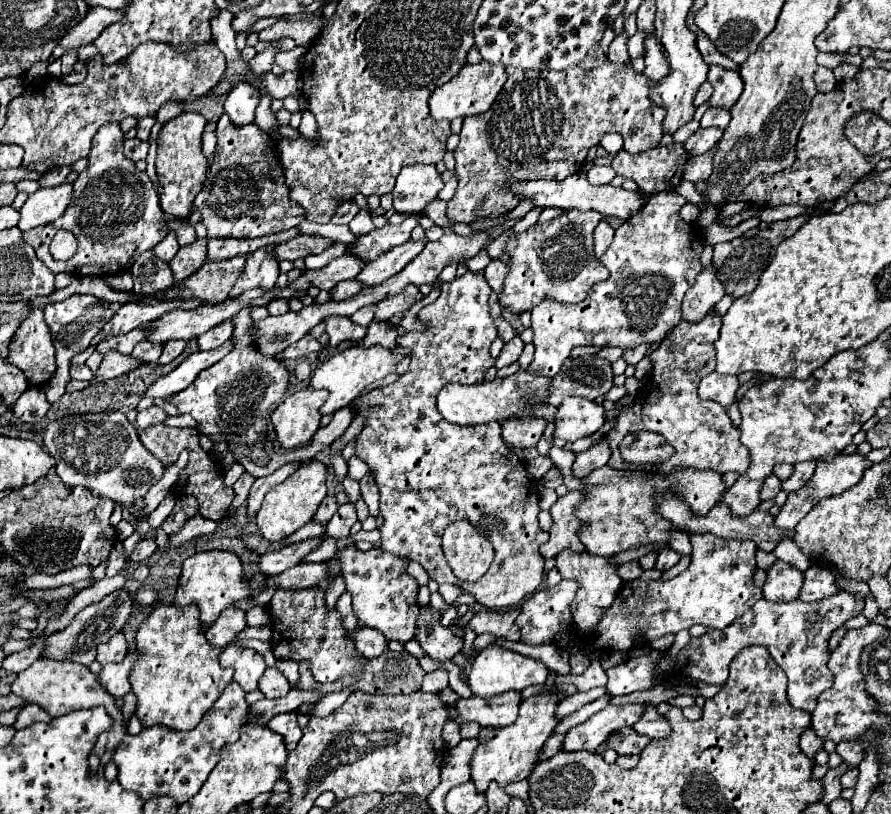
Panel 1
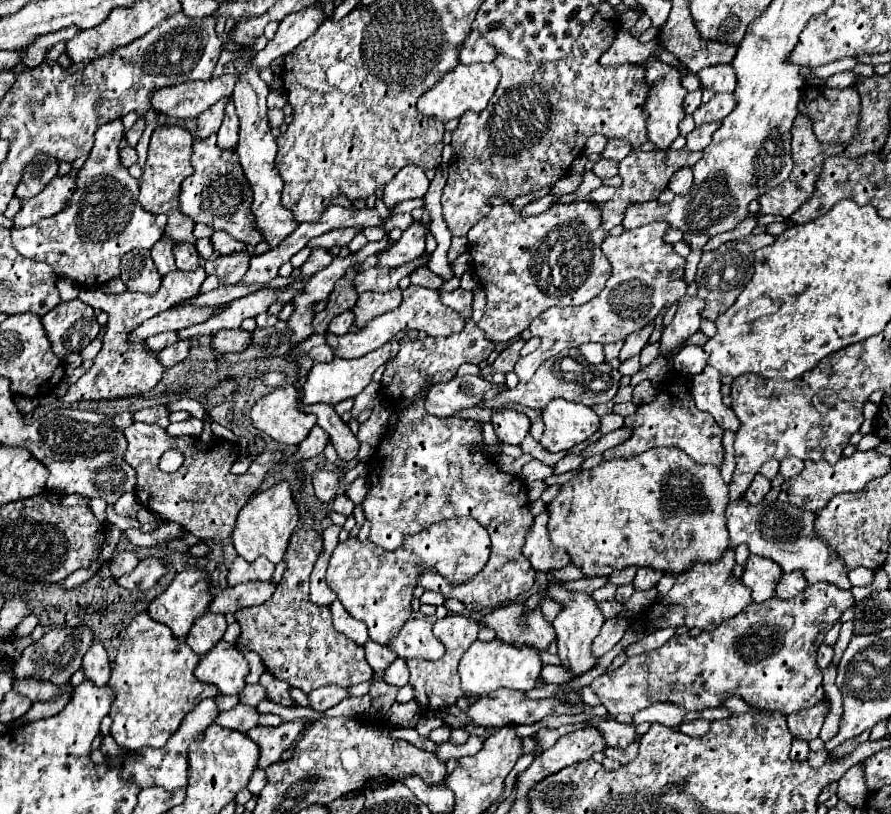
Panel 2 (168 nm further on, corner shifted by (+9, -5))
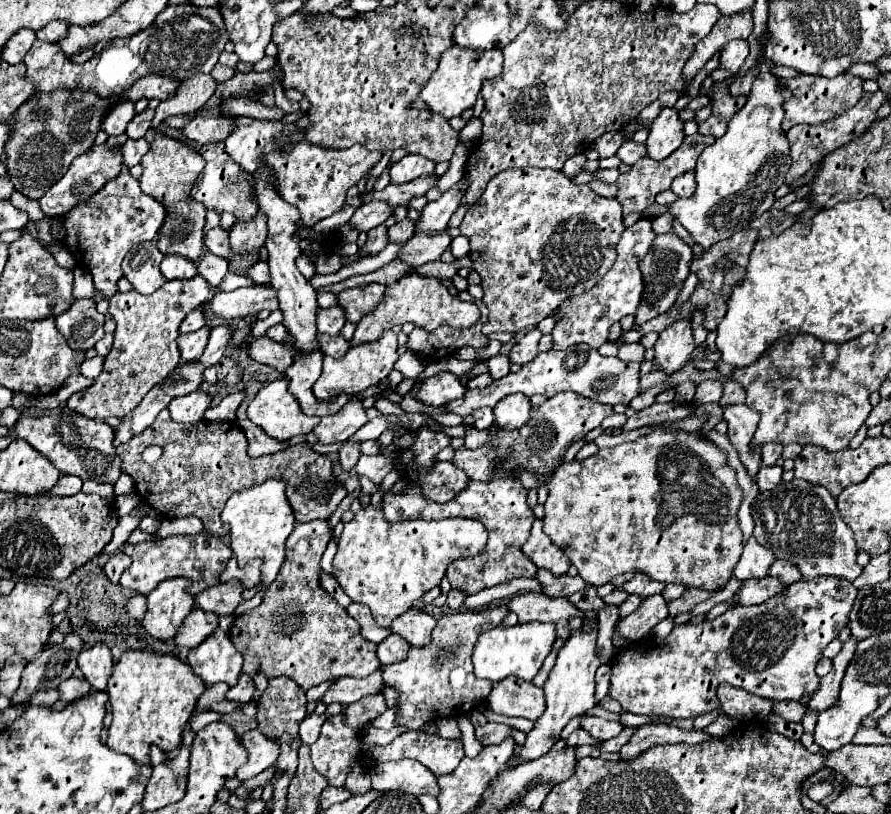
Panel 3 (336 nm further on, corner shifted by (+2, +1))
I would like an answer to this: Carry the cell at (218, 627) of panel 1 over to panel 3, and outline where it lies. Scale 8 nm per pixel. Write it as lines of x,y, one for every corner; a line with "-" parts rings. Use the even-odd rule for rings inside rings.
194,609
192,615
188,615
184,625
176,633
176,637
174,637
176,645
192,649
192,647
204,643
204,639
208,639
208,635
212,635
212,631
216,631
218,621
220,621
220,617
216,613

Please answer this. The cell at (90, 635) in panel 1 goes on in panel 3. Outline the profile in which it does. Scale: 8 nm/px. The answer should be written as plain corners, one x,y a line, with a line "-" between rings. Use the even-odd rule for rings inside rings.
68,633
60,645
48,645
40,655
24,667
18,691
12,697
12,705
26,703
38,689
56,689
64,679
70,679
78,669
78,653
84,641
76,633

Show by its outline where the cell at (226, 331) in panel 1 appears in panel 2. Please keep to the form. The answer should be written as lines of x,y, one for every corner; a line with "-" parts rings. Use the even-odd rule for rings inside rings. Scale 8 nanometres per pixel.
243,329
221,331
221,333
213,335
213,349
215,349
215,353
241,353
249,347
251,337
253,335

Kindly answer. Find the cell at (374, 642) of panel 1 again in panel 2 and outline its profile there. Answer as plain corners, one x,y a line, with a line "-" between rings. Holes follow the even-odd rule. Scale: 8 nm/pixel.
369,641
365,645
365,653
367,653
367,663
375,669
375,673
383,673
397,659
397,655
387,645
377,645
375,641

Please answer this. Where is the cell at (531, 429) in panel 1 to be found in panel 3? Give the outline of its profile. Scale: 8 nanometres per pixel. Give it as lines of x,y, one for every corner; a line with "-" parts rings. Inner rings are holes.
520,393
508,395
500,403
496,403
494,417
496,417
496,423
506,431
520,429
530,419
530,399

